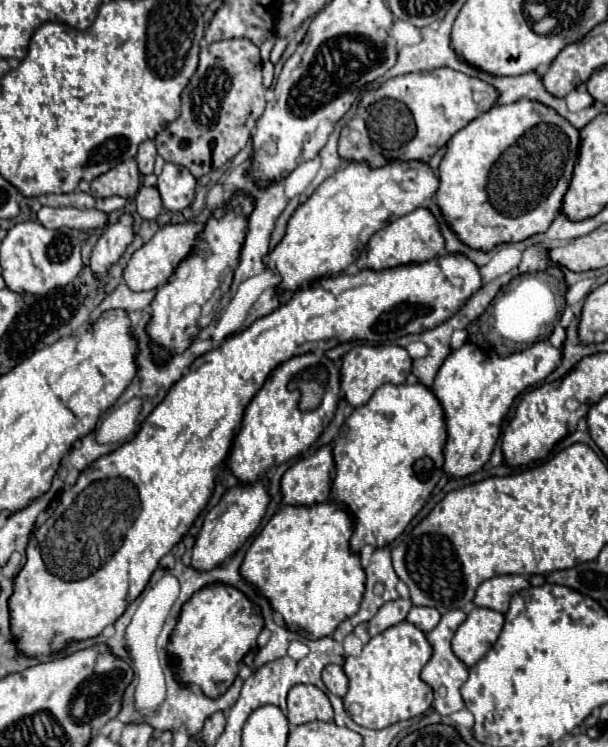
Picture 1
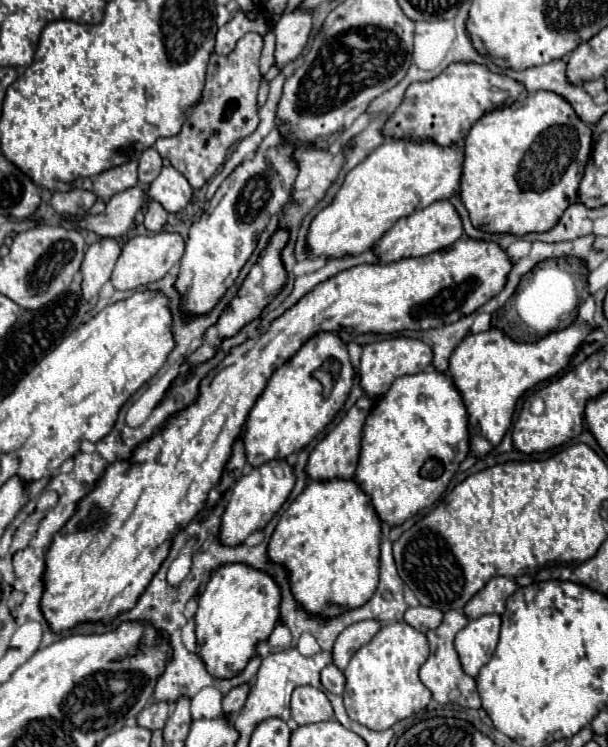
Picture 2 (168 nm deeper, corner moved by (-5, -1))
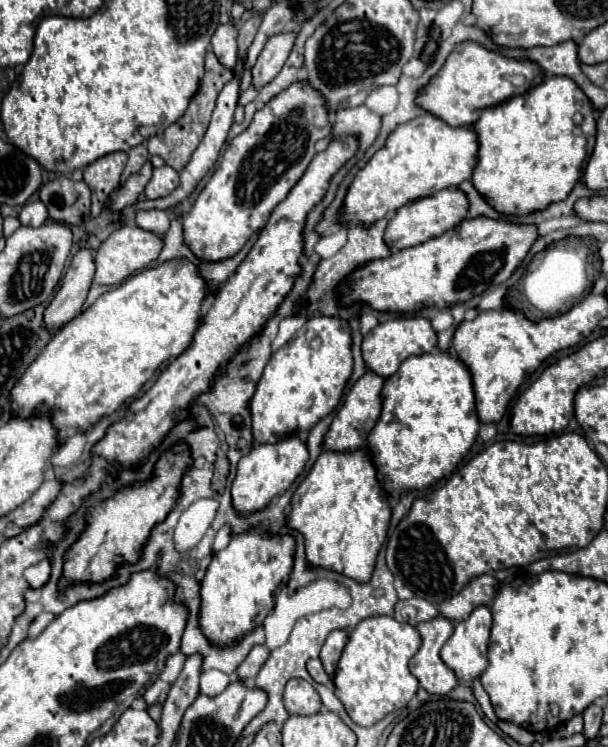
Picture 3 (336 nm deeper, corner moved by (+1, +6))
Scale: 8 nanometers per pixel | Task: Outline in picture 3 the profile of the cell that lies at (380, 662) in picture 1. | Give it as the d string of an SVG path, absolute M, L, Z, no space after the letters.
M379 615L359 621L349 633L347 645L333 677L335 695L345 705L347 715L363 727L371 727L385 715L405 707L419 689L419 681L409 673L409 659L421 647L421 637L409 623Z

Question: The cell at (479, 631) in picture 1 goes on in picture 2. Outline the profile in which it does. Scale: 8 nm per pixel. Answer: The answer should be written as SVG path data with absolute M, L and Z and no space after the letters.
M485 614L481 618L469 620L469 624L457 634L455 650L463 664L463 670L469 676L477 676L479 668L485 666L499 642L501 630L501 616Z

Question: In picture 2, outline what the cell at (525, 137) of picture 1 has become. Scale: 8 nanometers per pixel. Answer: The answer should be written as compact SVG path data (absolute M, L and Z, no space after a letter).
M541 90L481 116L467 134L463 152L459 198L475 228L515 236L547 232L559 222L567 206L577 200L577 188L589 162L589 126L577 118L575 110L561 96Z

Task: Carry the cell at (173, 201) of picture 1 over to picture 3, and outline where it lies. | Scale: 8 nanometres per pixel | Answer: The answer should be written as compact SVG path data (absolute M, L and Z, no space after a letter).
M163 165L159 169L153 171L151 181L145 187L145 197L147 199L159 199L169 195L175 187L179 185L179 173L175 169L171 169L169 165Z

